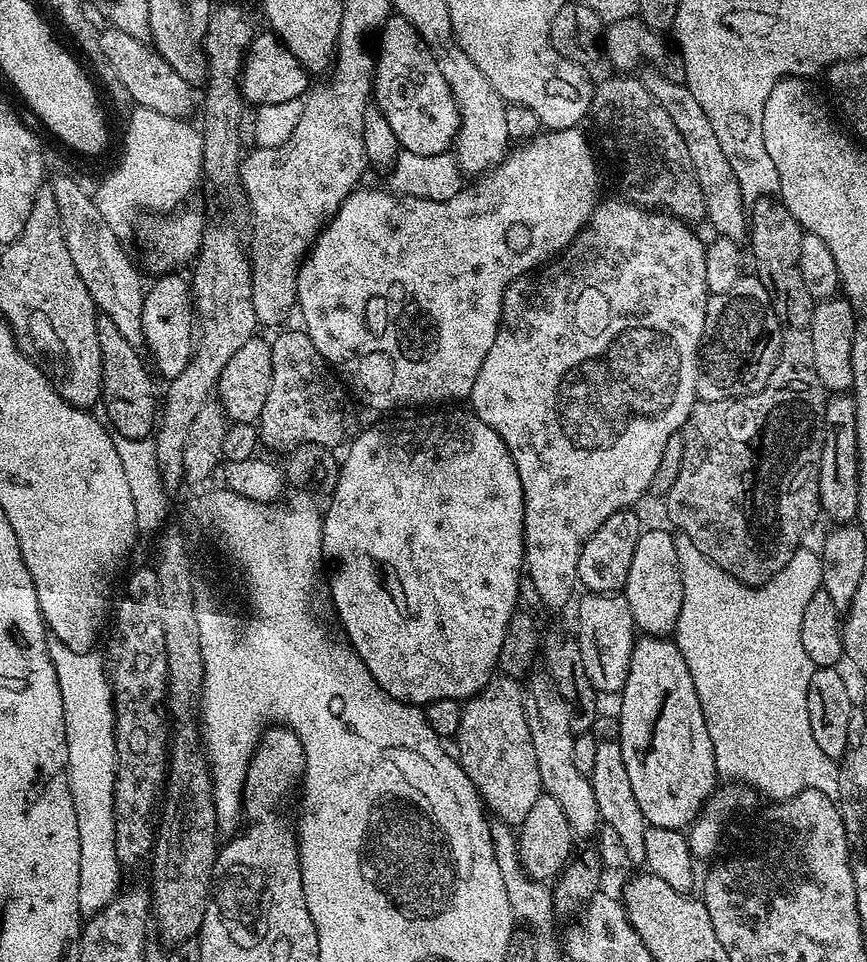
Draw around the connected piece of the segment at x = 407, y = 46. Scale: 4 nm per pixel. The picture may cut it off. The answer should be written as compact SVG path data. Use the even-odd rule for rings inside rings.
M392 14L384 27L379 29L380 49L374 52L374 103L390 122L391 129L397 135L401 149L414 154L442 154L455 145L456 135L460 133L460 107L456 104L454 94L450 90L450 82L438 68L434 54L426 46L426 42L406 22L406 18Z

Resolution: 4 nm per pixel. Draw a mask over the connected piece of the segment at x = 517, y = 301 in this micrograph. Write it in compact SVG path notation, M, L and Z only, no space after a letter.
M605 199L597 204L588 223L563 254L539 270L510 282L504 295L500 329L494 338L494 346L490 346L486 354L486 362L482 362L482 370L478 370L478 378L474 378L474 390L470 397L471 411L482 418L482 422L486 422L486 426L490 426L490 430L502 438L502 442L506 442L510 458L514 458L524 491L526 576L532 579L537 598L548 608L566 607L572 591L578 588L578 558L590 534L594 534L594 530L598 530L598 526L602 526L610 514L620 512L623 508L632 508L644 495L649 495L654 470L658 470L658 462L662 462L662 450L666 450L666 442L670 442L670 438L683 429L690 410L698 402L696 387L700 377L700 353L710 295L706 286L705 241L700 241L688 229L691 227L685 221L658 210L641 208L627 199L619 199Z

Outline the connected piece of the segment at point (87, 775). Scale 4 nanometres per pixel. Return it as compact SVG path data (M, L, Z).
M53 635L48 637L48 653L50 654L50 662L54 662L54 674L58 676L58 690L62 696L62 710L64 711L64 725L66 726L66 750L68 751L68 789L72 795L72 805L74 806L74 814L78 822L78 846L82 850L82 858L80 859L80 873L78 874L78 906L80 907L81 917L87 918L93 916L96 912L100 912L114 899L117 892L121 891L120 871L122 865L120 859L116 856L116 847L114 846L114 782L116 781L116 713L112 711L112 686L108 683L108 673L106 664L103 659L96 657L95 651L75 652L70 650L70 646L66 646L62 642L58 642L58 638Z

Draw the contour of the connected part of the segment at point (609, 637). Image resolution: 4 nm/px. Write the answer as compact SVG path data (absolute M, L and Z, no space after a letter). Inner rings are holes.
M588 592L580 600L580 609L576 612L576 629L574 635L582 650L582 666L586 666L586 678L590 678L597 693L624 691L624 683L630 674L630 658L634 654L634 646L638 639L638 629L634 622L634 614L630 614L630 602L626 602L623 594L614 592Z

